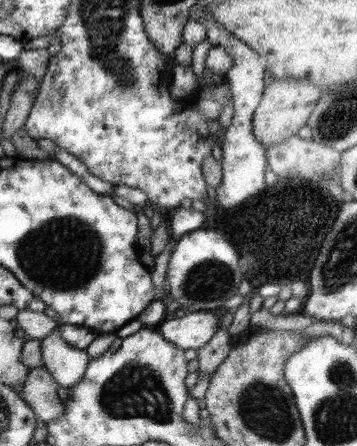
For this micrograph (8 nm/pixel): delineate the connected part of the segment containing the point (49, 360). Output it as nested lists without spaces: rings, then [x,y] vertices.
[[[58,329],[47,335],[41,340],[41,352],[43,357],[43,366],[57,383],[64,388],[73,387],[77,381],[83,379],[83,375],[87,372],[89,366],[89,356],[85,350],[77,350],[75,347],[68,345],[65,340],[60,337]]]

